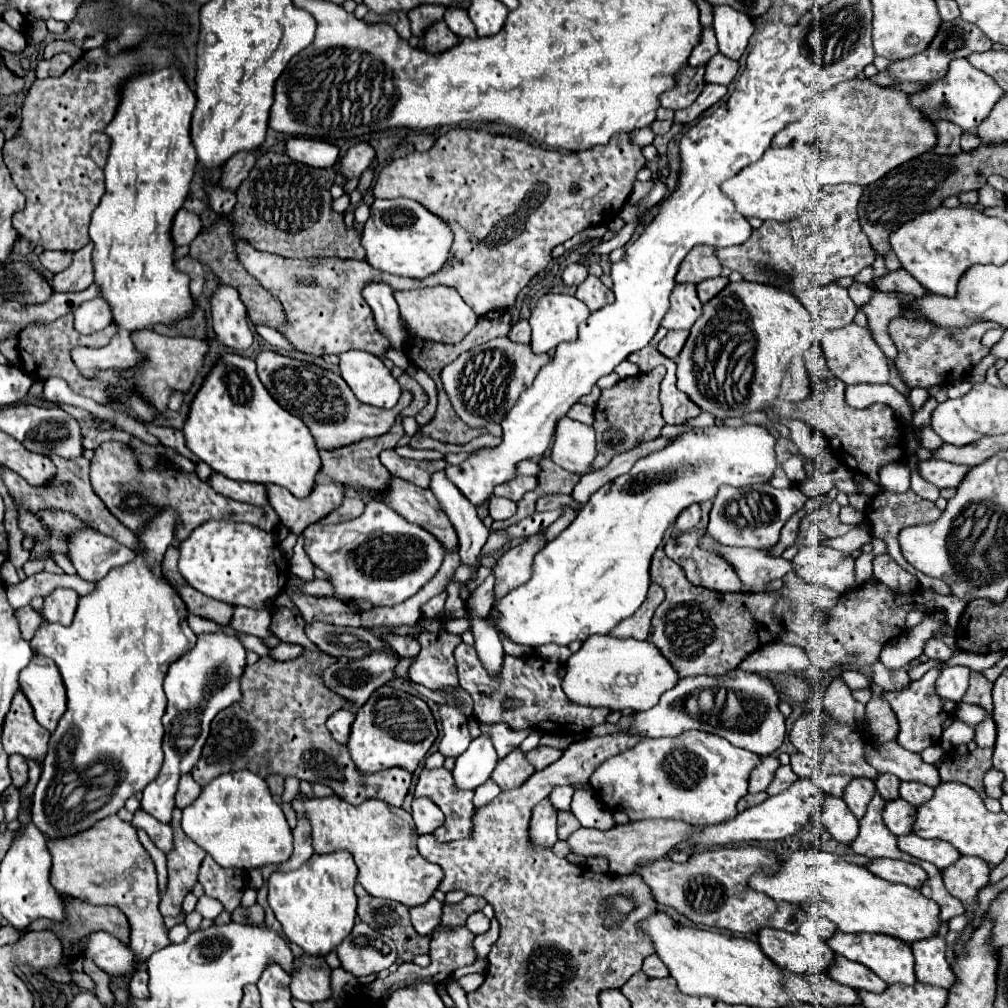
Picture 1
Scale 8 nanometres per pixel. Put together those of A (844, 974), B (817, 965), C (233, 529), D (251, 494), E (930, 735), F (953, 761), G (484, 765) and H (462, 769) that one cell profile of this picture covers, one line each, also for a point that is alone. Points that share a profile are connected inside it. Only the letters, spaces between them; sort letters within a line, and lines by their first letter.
A
B
C
D
E
F
G H

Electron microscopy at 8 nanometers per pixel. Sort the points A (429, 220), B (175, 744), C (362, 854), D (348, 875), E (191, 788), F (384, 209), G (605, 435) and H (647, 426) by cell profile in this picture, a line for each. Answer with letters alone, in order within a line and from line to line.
A F
B
C
D
E
G H

